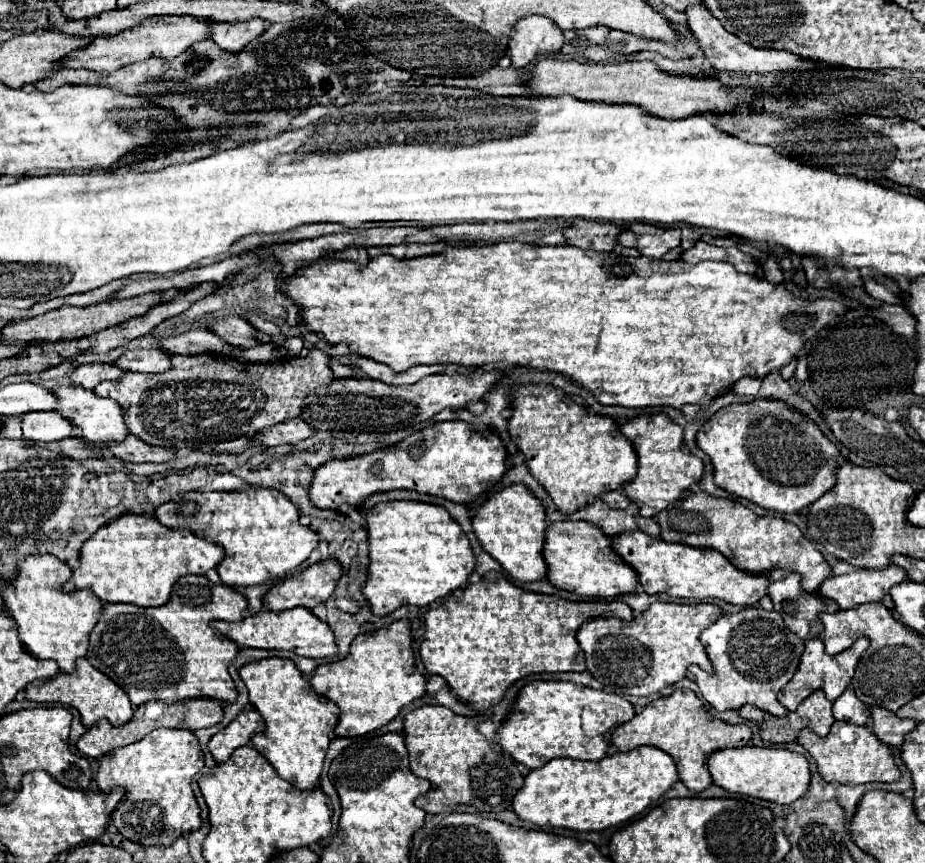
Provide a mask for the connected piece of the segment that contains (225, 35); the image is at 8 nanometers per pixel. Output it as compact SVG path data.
M258 17L246 21L234 21L234 23L226 23L226 21L208 21L208 23L212 29L214 43L218 43L224 51L230 53L240 51L246 43L262 35L262 31L268 27L268 23Z

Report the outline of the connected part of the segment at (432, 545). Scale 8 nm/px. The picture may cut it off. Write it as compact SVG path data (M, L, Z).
M420 501L378 503L366 517L366 529L370 543L370 567L368 567L370 575L362 591L374 615L388 615L402 605L426 607L432 601L446 597L454 589L462 587L476 567L476 555L472 553L466 533L442 505L420 503Z

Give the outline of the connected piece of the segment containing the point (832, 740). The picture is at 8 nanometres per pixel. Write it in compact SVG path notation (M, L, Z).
M834 721L826 737L818 737L814 731L802 729L798 733L798 743L816 759L818 773L830 783L860 785L860 783L870 783L870 781L894 783L900 779L900 769L894 763L890 747L878 741L878 737L868 727L852 725L846 721Z

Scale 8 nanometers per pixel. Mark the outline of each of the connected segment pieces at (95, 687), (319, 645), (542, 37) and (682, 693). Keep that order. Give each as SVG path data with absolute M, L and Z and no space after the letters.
M78 659L74 673L58 673L54 679L30 683L26 687L26 699L36 703L56 703L56 705L74 707L82 715L82 723L86 727L92 727L98 719L108 719L114 727L118 727L128 723L134 715L128 695L112 679L108 679L104 673L94 669L88 663L88 659Z
M262 609L256 615L246 617L242 623L228 623L228 621L214 621L212 627L238 643L240 647L258 647L258 649L286 649L294 651L302 657L334 657L338 653L338 645L334 641L334 633L328 623L320 621L310 609L286 609L286 611L268 611Z
M530 15L520 19L510 35L510 59L514 69L528 67L540 55L552 55L562 49L564 35L552 19L542 15Z
M676 689L672 695L660 697L648 703L630 721L618 725L612 733L612 745L618 751L630 751L640 745L652 745L652 747L666 751L678 767L680 781L690 791L700 793L714 783L706 767L708 757L718 749L744 747L750 743L750 737L752 737L752 729L748 725L724 723L712 717L708 709L704 707L704 703L690 689Z

